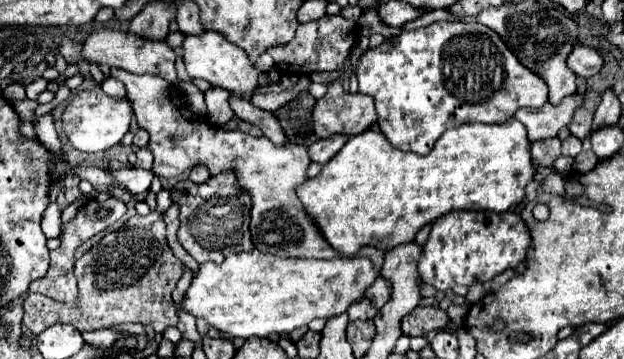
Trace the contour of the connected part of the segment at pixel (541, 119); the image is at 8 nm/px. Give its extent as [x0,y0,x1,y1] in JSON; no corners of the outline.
[515,94,585,140]

